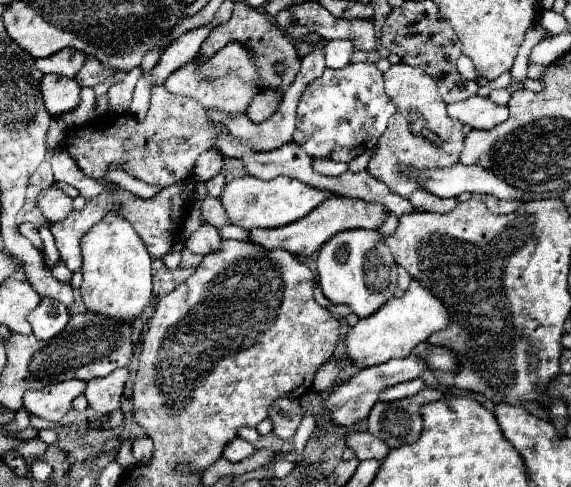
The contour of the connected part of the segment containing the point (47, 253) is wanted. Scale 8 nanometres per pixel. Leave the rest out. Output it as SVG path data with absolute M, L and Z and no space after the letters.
M45 222L41 228L39 228L39 234L41 234L41 240L43 240L43 258L45 258L45 266L55 266L59 262L59 254L57 254L57 248L55 248L55 242L53 242L53 236L51 236L51 230L49 230L49 222Z

